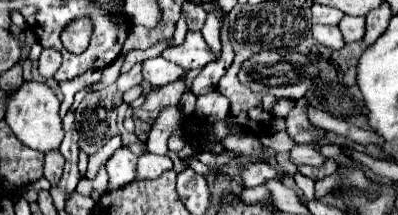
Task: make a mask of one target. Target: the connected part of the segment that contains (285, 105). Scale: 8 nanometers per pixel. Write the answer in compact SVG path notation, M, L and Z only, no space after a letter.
M280 98L273 108L273 114L278 118L285 118L295 105L295 100Z

